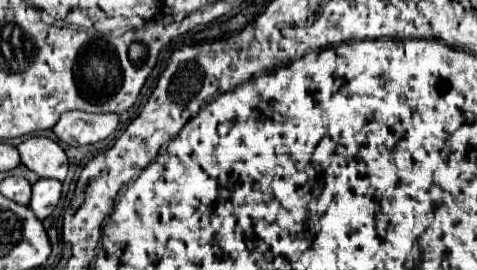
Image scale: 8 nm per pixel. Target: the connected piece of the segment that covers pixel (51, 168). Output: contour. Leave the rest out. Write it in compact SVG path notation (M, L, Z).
M30 136L18 144L18 152L26 168L36 172L40 178L64 180L68 174L66 152L58 142L46 136Z

